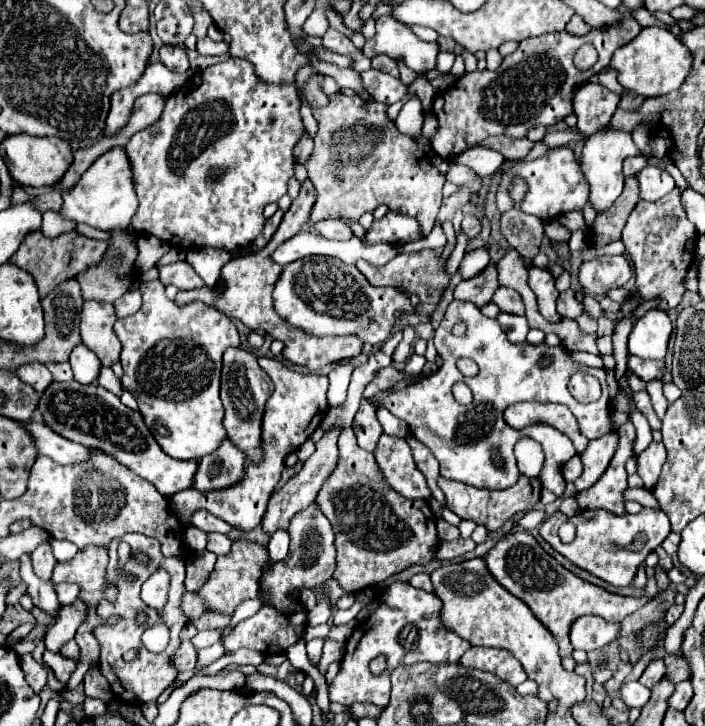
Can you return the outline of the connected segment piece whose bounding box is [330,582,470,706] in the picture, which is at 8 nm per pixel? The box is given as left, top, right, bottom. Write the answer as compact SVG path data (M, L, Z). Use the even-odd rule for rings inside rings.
M392 582L380 592L378 600L380 606L370 618L358 624L354 636L346 642L346 654L340 662L340 672L330 688L330 702L352 704L360 700L386 706L390 702L390 674L398 666L408 666L414 662L460 662L462 654L470 648L466 640L444 632L438 618L442 602L434 594L418 590L408 582ZM378 654L386 654L388 668L382 676L372 676L368 672L368 662Z

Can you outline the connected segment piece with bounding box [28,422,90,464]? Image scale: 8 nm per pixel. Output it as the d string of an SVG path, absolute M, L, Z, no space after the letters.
M28 422L28 430L36 440L38 454L46 454L58 464L84 464L90 460L90 450L54 434L44 422Z

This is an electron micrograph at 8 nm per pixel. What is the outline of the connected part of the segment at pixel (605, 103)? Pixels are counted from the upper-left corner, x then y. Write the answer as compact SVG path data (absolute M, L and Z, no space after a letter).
M598 82L582 84L574 94L574 114L578 116L578 130L594 134L602 130L618 108L620 98Z

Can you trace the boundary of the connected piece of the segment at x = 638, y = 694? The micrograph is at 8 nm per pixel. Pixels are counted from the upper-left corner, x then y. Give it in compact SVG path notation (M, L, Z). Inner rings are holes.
M636 680L624 682L618 688L618 692L628 708L642 708L650 698L650 690L646 690L646 686L640 686L640 682L636 682Z

